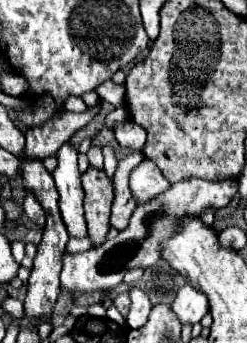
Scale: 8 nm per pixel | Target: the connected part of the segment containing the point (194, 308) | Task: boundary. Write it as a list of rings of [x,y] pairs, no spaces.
[[[184,285],[184,287],[180,287],[180,291],[172,303],[172,311],[178,315],[182,325],[186,325],[186,323],[194,325],[210,311],[208,297],[200,289]]]

